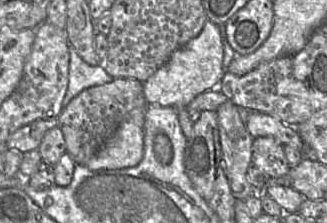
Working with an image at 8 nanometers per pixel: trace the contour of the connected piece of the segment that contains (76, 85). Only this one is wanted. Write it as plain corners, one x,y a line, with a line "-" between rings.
69,45
69,55
68,87
62,103
62,110
83,90
104,85
113,80
102,64
90,66
78,55
72,45

